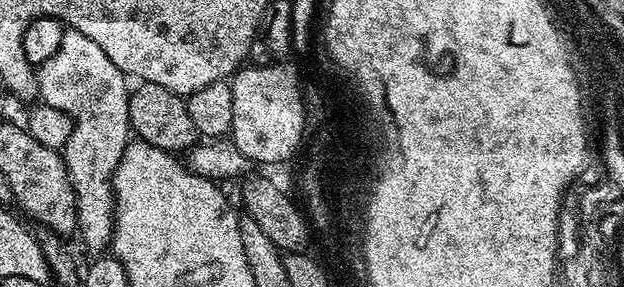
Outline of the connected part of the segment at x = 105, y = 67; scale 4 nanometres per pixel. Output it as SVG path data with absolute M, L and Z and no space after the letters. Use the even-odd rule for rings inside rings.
M72 26L62 34L58 52L36 68L36 85L40 91L39 99L67 112L72 122L62 157L69 181L76 191L78 236L88 244L109 245L112 239L112 217L116 211L111 178L124 147L130 142L129 81L87 31Z

